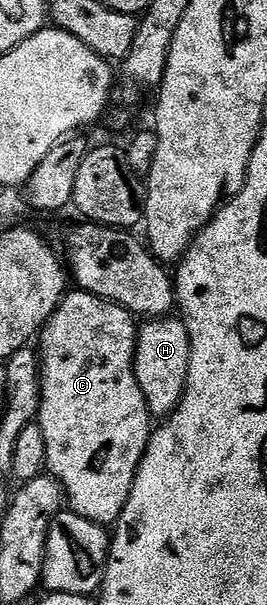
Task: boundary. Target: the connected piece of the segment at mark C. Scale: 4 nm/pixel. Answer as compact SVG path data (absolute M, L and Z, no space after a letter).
M74 289L59 303L40 332L42 403L36 422L44 433L46 467L54 467L53 478L61 483L69 510L99 525L117 524L122 516L152 434L152 416L134 372L138 328L135 316L123 307Z

